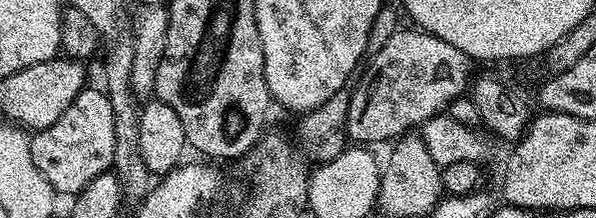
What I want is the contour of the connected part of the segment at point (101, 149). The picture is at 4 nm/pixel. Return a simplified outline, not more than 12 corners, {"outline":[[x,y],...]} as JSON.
{"outline":[[86,87],[30,137],[34,167],[77,195],[112,169],[114,107]]}

